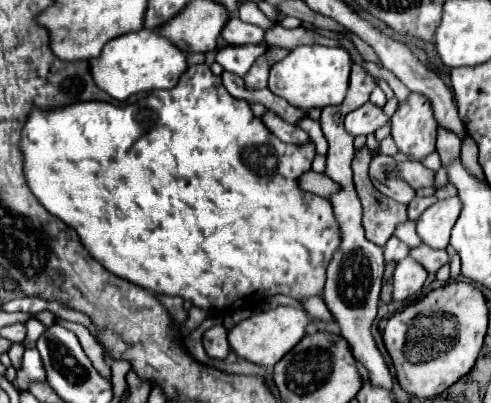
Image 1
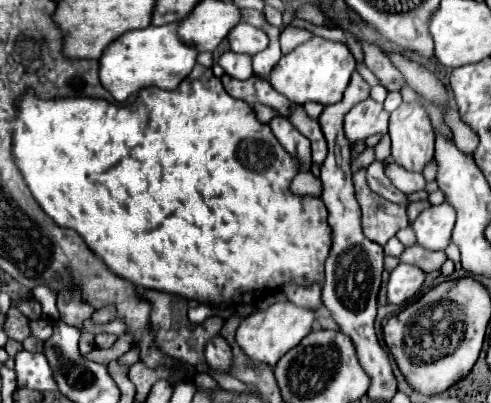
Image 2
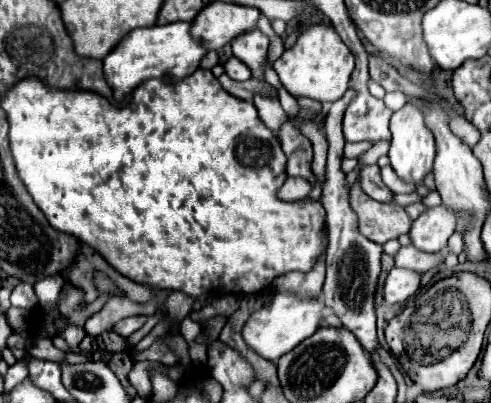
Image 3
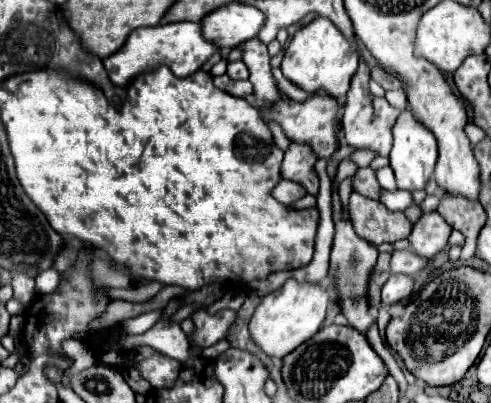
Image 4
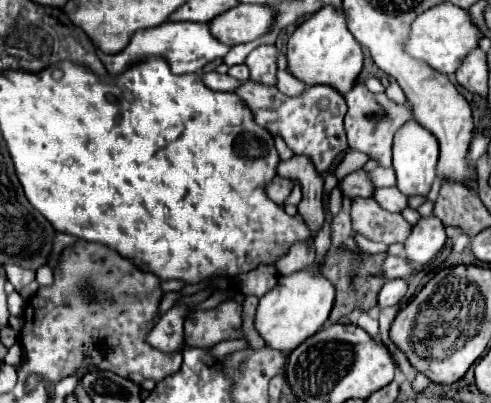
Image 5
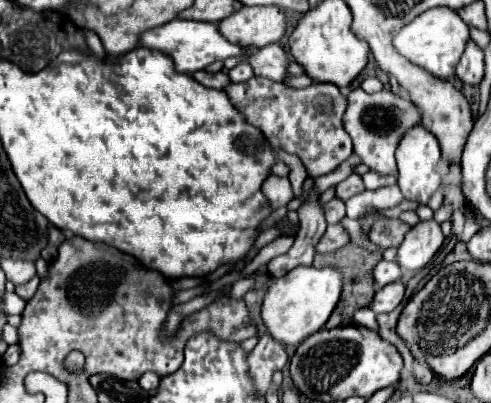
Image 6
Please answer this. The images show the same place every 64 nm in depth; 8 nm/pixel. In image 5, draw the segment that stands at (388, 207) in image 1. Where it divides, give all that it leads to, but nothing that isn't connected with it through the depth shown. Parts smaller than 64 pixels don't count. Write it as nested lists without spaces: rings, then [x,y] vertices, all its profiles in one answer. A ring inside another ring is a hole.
[[[374,198],[352,200],[352,228],[364,238],[384,244],[404,242],[412,230],[402,214],[392,214],[380,208]]]

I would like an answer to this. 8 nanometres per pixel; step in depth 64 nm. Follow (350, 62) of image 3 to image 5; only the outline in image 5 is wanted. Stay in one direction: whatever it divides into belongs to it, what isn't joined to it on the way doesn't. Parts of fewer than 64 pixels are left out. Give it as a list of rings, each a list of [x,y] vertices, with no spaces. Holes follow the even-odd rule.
[[[322,8],[320,12],[312,14],[304,24],[300,24],[290,36],[286,62],[288,72],[302,80],[306,86],[324,84],[332,86],[340,94],[346,94],[354,86],[362,70],[362,46],[346,28],[346,18],[342,10]]]

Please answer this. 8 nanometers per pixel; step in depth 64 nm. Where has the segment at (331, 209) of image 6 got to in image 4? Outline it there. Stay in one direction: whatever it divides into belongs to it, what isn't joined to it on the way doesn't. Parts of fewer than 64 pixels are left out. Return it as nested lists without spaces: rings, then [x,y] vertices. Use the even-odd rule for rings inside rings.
[[[344,159],[338,167],[337,176],[332,183],[333,190],[337,191],[341,182],[347,177],[353,176],[357,170],[358,167],[353,162],[351,162],[349,159]]]

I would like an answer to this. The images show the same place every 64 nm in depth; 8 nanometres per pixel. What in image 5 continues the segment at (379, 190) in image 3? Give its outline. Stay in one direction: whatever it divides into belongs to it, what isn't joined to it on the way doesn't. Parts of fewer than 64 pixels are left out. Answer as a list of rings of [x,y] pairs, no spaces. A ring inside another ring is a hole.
[[[356,170],[356,172],[348,174],[342,180],[342,194],[350,196],[350,198],[356,198],[356,196],[370,198],[374,194],[374,186],[370,182],[370,174],[366,170]]]

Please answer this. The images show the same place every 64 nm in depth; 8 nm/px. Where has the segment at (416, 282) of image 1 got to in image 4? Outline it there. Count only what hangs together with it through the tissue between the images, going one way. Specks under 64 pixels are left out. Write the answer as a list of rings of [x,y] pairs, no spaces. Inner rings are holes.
[[[392,274],[382,288],[382,304],[396,304],[408,298],[414,290],[414,278],[406,274]]]

